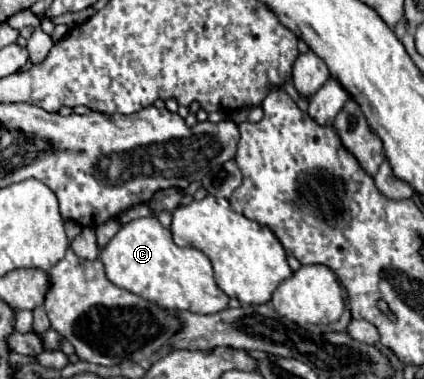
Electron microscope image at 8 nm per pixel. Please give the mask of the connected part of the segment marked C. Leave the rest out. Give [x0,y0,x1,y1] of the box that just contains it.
[99,217,229,315]

